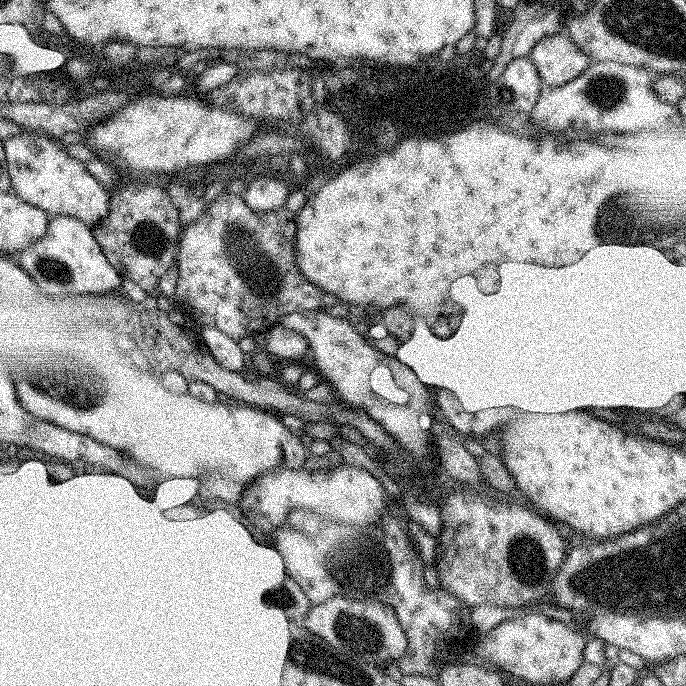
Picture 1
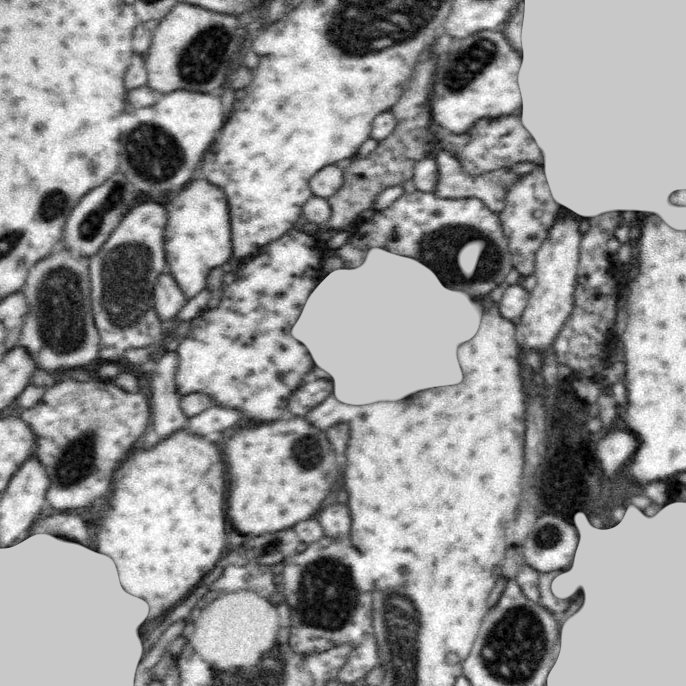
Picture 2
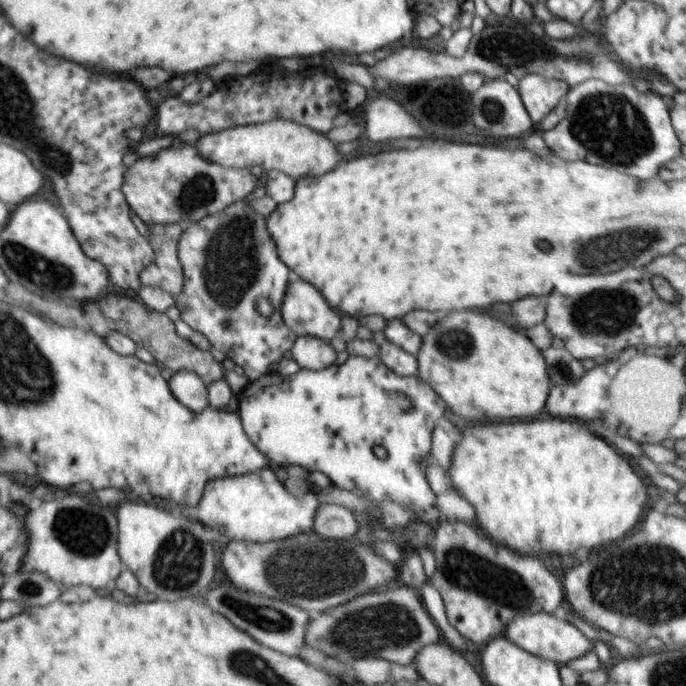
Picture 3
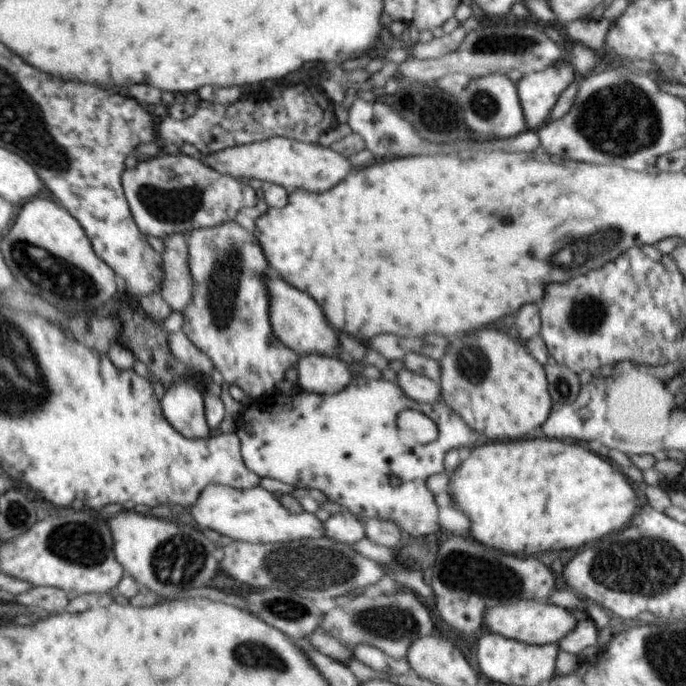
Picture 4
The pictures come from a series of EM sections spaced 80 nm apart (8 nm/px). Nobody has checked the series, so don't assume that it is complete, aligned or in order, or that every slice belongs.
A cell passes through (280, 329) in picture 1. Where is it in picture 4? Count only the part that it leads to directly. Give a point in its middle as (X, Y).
(323, 374)

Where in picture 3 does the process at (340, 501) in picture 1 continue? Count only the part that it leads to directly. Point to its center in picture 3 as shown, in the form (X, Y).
(255, 508)

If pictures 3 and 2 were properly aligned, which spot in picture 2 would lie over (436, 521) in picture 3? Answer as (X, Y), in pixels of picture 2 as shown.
(147, 393)

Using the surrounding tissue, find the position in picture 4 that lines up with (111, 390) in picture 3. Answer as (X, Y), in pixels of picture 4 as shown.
(115, 408)

